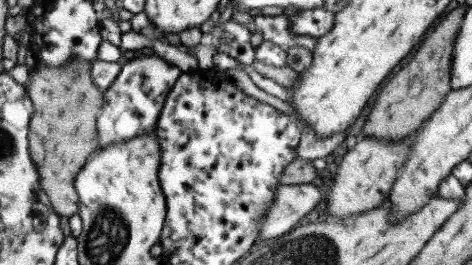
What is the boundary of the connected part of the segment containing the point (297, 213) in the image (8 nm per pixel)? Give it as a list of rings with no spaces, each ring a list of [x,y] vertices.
[[[314,184],[280,185],[264,219],[260,219],[258,239],[271,239],[289,233],[299,219],[321,203],[321,191]]]

